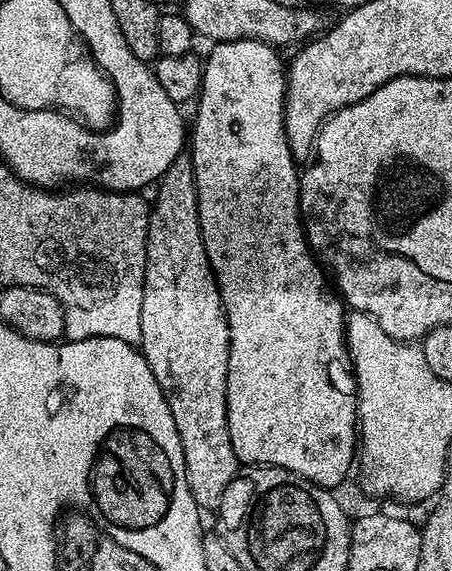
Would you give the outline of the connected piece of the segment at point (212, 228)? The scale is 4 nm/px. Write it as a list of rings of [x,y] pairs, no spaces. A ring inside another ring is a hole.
[[[228,40],[218,42],[204,60],[202,70],[202,91],[198,104],[198,117],[192,124],[192,139],[188,154],[194,163],[196,194],[198,195],[198,221],[202,231],[204,250],[208,254],[210,269],[218,279],[222,292],[222,311],[230,327],[230,353],[228,354],[228,378],[226,379],[226,413],[228,434],[232,450],[239,462],[246,466],[269,466],[294,472],[305,480],[311,480],[322,488],[337,489],[337,484],[346,480],[350,467],[356,464],[356,449],[360,444],[358,423],[358,382],[354,379],[354,365],[348,347],[348,312],[339,293],[328,283],[323,265],[316,259],[306,243],[306,234],[298,207],[299,169],[294,155],[290,152],[286,137],[286,81],[288,79],[284,60],[277,56],[275,49],[259,40]]]

